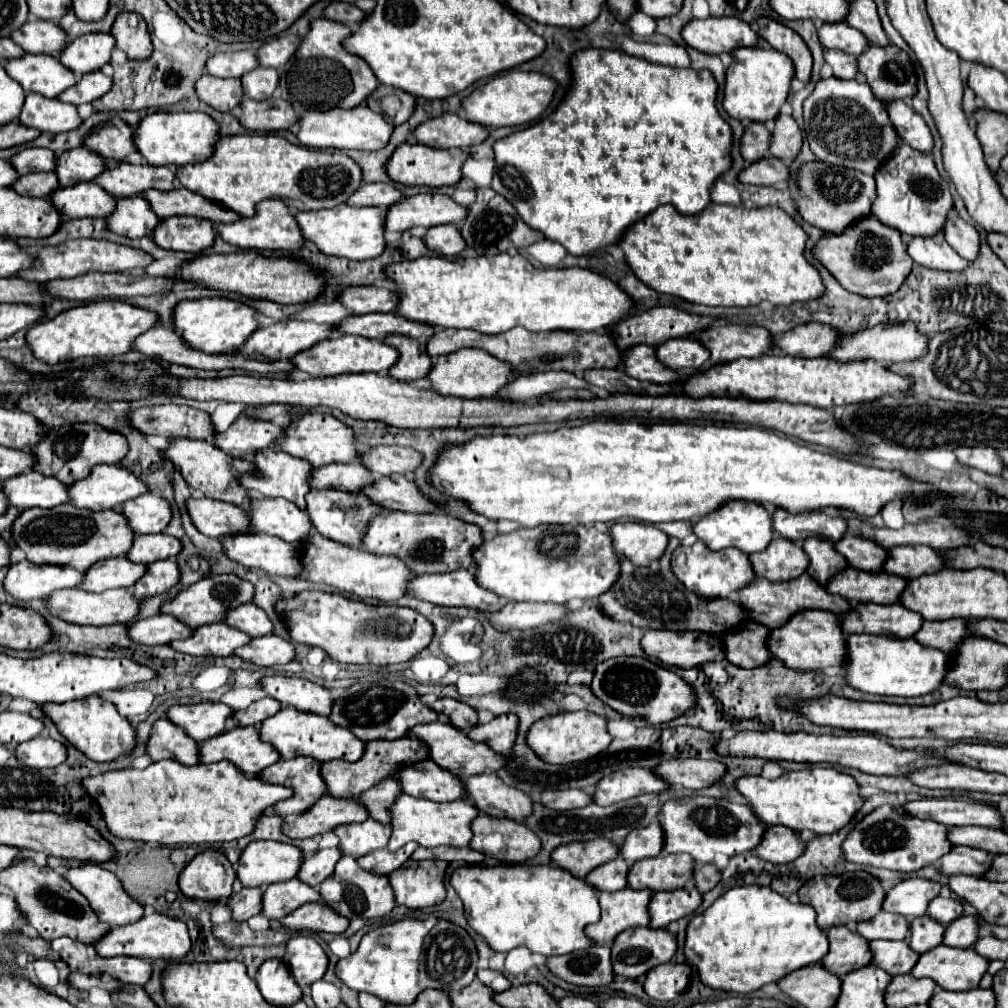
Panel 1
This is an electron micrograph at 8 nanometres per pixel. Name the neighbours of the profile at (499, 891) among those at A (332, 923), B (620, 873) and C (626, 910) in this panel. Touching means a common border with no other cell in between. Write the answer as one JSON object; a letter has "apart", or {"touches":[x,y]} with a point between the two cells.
{"A":"apart","B":{"touches":[592,884]},"C":{"touches":[594,922]}}

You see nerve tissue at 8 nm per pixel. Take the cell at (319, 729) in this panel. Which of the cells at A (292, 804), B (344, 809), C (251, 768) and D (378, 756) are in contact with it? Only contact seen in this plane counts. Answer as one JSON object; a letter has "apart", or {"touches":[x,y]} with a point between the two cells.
{"A":{"touches":[304,756]},"B":"apart","C":{"touches":[269,743]},"D":{"touches":[347,760]}}

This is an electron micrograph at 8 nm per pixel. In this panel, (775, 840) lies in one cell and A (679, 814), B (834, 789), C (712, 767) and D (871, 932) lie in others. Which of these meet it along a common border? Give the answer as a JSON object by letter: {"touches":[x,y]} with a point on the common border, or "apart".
{"A":{"touches":[762,838]},"B":{"touches":[784,826]},"C":"apart","D":"apart"}

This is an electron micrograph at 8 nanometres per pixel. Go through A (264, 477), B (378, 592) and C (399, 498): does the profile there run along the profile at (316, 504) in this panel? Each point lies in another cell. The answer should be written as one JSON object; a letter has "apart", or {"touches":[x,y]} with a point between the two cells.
{"A":{"touches":[305,500]},"B":{"touches":[337,540]},"C":{"touches":[371,500]}}

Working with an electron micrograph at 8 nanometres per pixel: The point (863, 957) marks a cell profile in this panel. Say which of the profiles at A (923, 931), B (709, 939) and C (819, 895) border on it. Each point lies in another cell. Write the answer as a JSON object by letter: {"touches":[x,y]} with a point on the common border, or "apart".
{"A":"apart","B":{"touches":[829,945]},"C":{"touches":[841,924]}}

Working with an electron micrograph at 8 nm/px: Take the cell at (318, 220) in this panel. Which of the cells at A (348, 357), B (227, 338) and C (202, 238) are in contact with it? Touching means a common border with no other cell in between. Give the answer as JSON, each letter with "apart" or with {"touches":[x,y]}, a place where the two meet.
{"A":"apart","B":"apart","C":"apart"}

